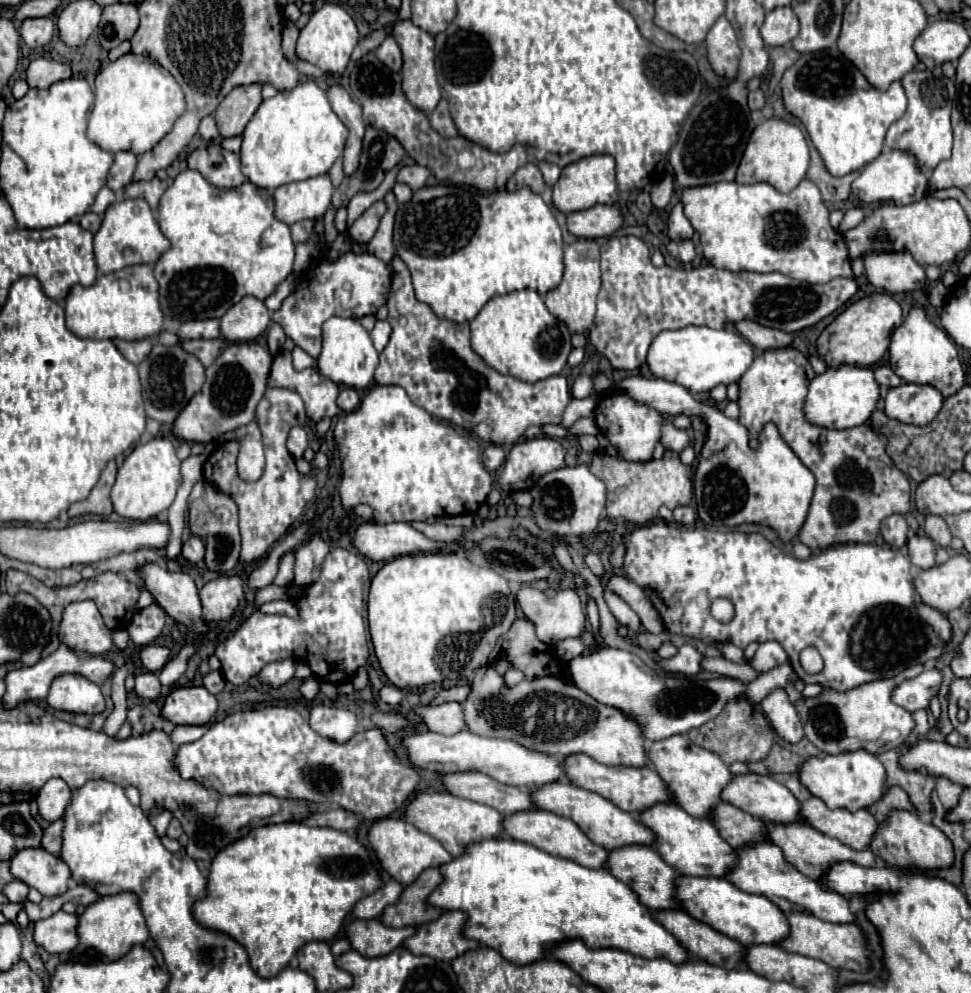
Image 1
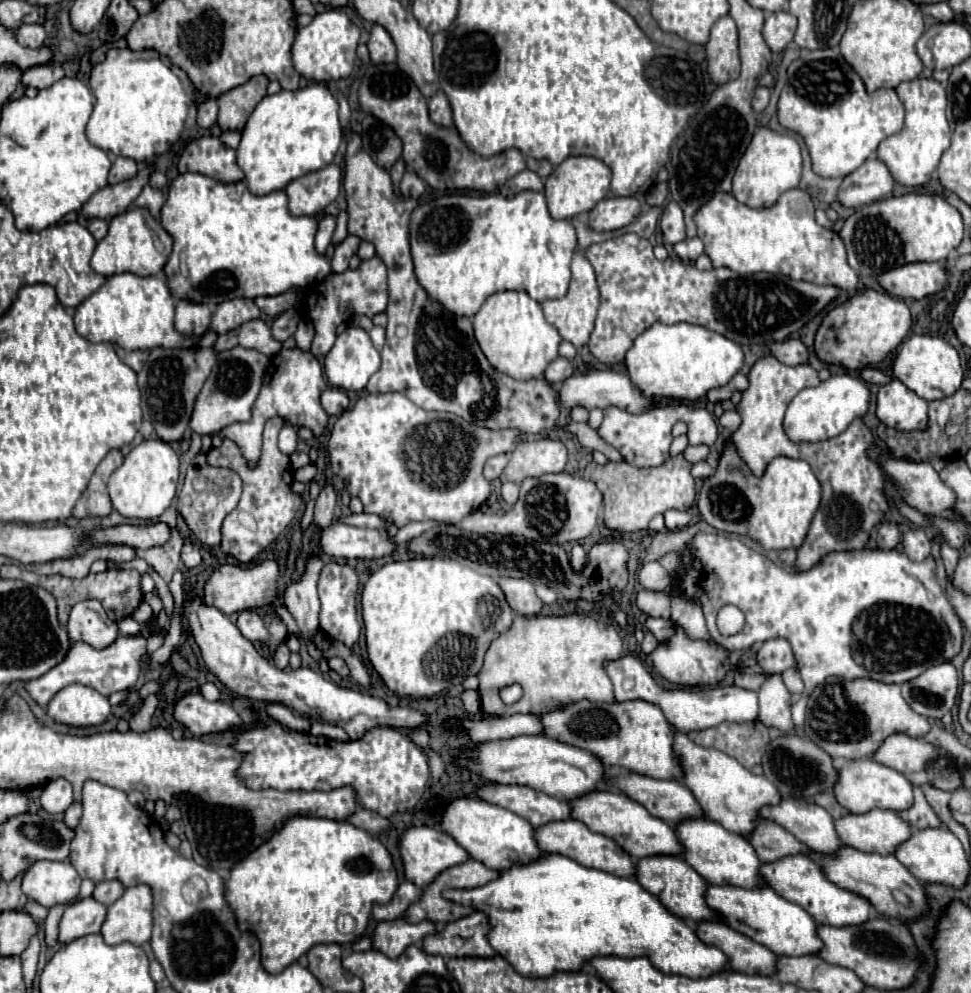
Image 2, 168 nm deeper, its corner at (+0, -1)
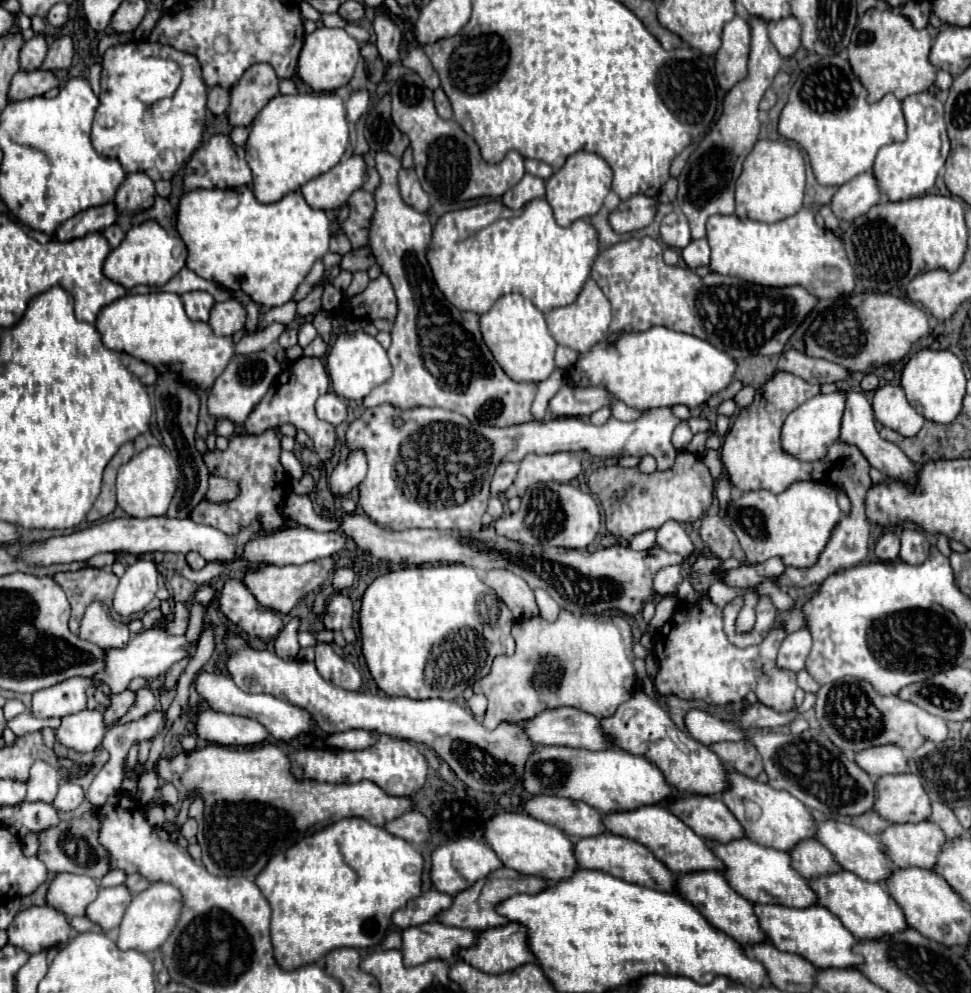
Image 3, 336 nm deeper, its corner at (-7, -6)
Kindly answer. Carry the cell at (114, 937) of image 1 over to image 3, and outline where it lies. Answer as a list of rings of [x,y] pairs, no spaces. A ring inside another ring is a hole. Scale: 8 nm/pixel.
[[[164,882],[150,884],[144,892],[136,894],[132,898],[130,906],[126,908],[122,924],[118,928],[116,946],[120,950],[132,950],[134,948],[138,952],[158,950],[164,944],[164,940],[168,938],[168,934],[172,932],[172,928],[180,916],[180,908],[182,908],[182,896],[172,884],[164,884]]]

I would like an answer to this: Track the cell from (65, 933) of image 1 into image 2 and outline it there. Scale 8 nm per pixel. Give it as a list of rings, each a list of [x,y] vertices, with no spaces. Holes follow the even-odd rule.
[[[85,897],[69,905],[59,923],[59,943],[71,943],[81,935],[99,933],[105,915],[107,915],[107,905],[97,901],[95,897]]]

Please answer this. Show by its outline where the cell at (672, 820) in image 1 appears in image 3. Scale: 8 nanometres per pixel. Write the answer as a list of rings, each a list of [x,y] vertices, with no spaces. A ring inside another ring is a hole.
[[[750,838],[732,840],[732,844],[712,844],[716,848],[716,856],[724,860],[724,878],[740,896],[752,900],[752,904],[782,904],[792,908],[806,908],[816,904],[816,894],[806,886],[806,878],[802,878],[792,866],[788,852],[780,852],[774,848],[760,846]]]

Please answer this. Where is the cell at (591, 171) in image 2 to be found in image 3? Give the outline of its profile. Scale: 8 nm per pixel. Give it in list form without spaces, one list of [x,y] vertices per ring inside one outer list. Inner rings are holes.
[[[590,152],[572,154],[566,160],[566,164],[558,172],[554,172],[546,182],[546,200],[554,210],[556,222],[560,226],[568,226],[580,218],[594,216],[602,208],[604,198],[610,192],[610,184],[612,184],[612,170],[598,154]]]

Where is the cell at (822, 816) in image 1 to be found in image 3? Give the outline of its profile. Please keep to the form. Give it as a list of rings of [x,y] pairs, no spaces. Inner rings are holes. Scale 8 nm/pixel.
[[[928,820],[916,824],[890,824],[878,834],[888,860],[900,868],[932,870],[940,846],[948,840],[944,832]]]

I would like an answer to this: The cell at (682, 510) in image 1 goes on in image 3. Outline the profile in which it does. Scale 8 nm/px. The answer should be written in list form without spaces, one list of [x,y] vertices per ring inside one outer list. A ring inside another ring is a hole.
[[[668,520],[668,524],[664,524],[658,530],[658,546],[668,550],[668,552],[678,552],[684,558],[688,558],[694,550],[684,526],[680,522],[674,522],[674,520]]]

